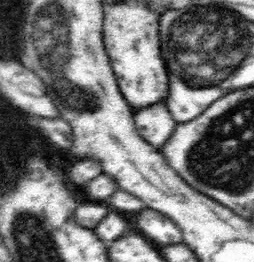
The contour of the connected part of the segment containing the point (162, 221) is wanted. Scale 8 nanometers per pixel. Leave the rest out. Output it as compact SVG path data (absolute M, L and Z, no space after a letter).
M148 207L135 213L136 219L132 225L144 237L150 237L156 243L164 243L164 245L182 243L182 230L169 217Z

